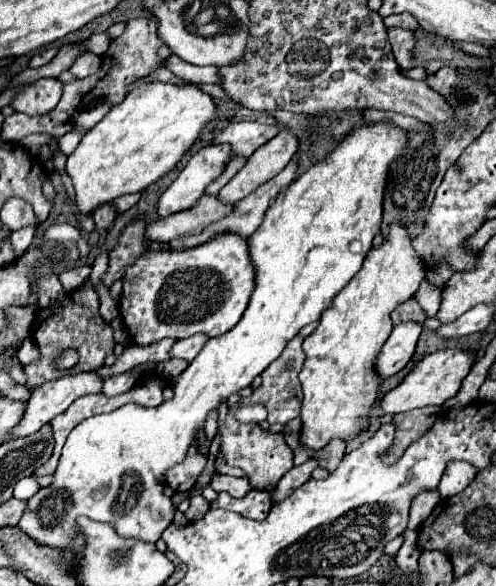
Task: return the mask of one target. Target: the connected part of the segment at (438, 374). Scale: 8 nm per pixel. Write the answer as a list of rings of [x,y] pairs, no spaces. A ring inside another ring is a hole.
[[[443,349],[437,353],[431,353],[423,357],[395,389],[387,391],[381,397],[379,407],[385,415],[397,415],[397,413],[405,413],[405,411],[427,407],[427,405],[441,407],[447,399],[451,399],[459,391],[461,381],[467,377],[473,363],[475,363],[475,353],[465,349]]]

